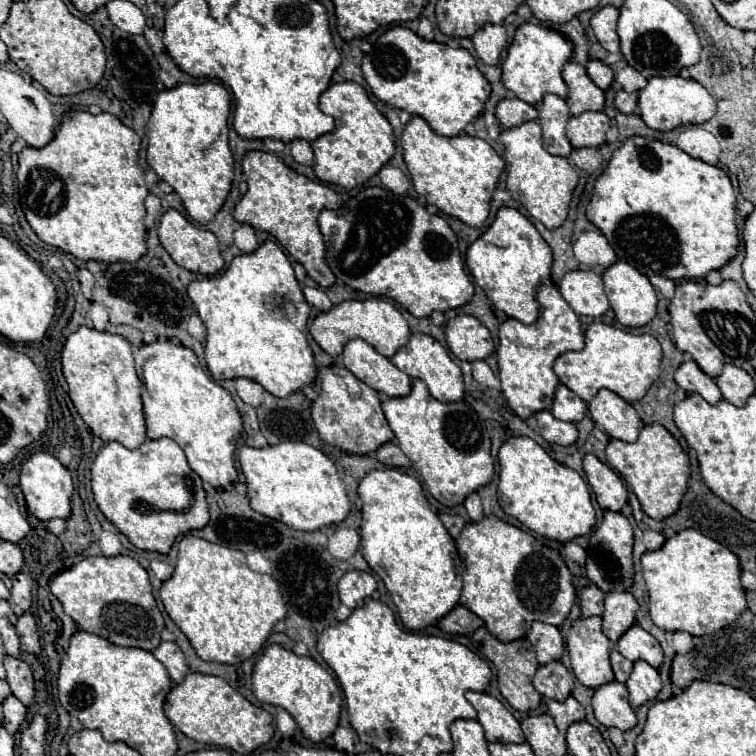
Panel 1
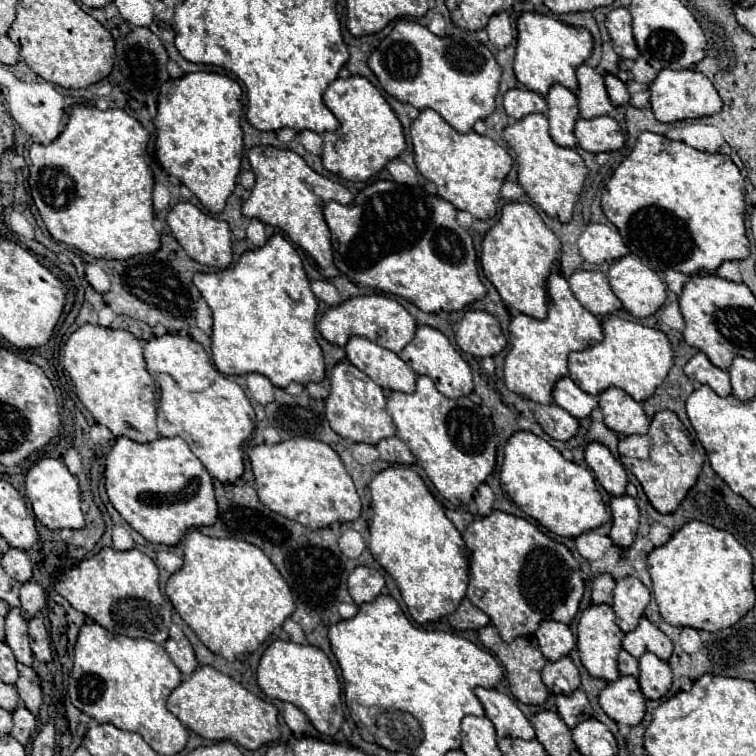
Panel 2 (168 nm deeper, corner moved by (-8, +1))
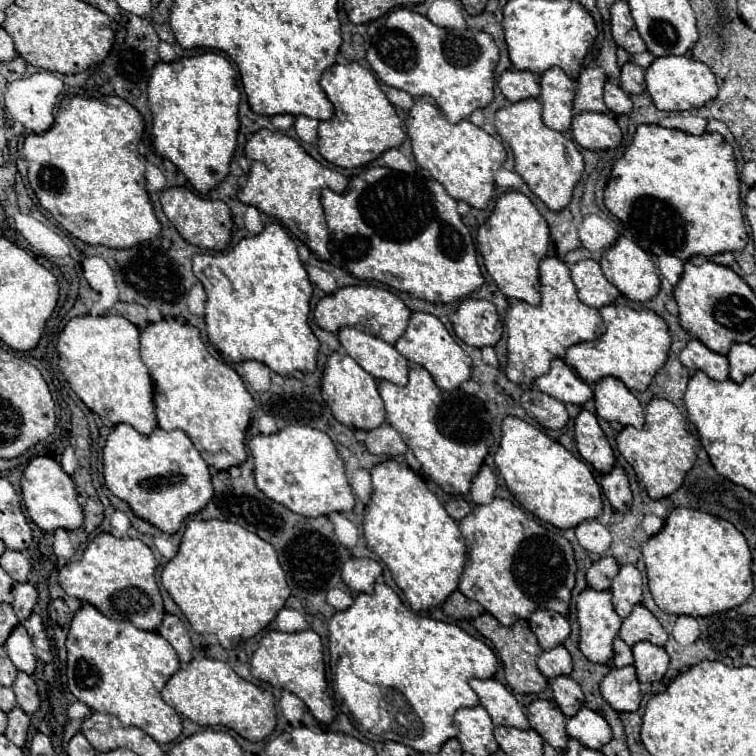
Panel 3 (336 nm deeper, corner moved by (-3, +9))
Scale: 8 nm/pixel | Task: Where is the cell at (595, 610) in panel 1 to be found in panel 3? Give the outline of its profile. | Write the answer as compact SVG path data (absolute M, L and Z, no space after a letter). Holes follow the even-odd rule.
M601 557L595 561L587 571L587 585L597 591L607 591L611 585L611 579L617 575L617 561L613 557Z

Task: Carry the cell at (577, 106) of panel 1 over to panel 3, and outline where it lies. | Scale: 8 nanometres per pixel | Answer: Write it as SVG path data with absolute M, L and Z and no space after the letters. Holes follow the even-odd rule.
M583 67L577 77L577 93L573 99L573 111L597 111L605 113L607 105L603 103L603 85L607 77L601 67Z

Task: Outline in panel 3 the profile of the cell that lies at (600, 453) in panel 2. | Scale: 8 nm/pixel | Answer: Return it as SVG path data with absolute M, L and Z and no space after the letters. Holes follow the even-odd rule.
M581 411L575 419L575 443L579 455L593 465L599 473L609 473L615 467L613 449L607 443L605 433L597 425L597 419L589 411Z

